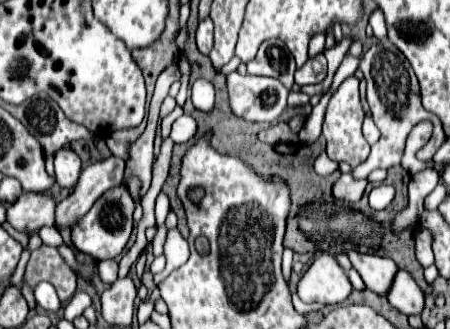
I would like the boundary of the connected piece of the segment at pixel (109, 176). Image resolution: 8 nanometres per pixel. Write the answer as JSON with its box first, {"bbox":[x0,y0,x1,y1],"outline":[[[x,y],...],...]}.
{"bbox":[56,155,126,229],"outline":[[[112,155],[110,159],[90,163],[86,169],[82,169],[76,187],[56,207],[56,229],[76,227],[80,217],[88,213],[94,201],[112,185],[118,185],[124,179],[124,165],[126,163],[122,159]]]}

